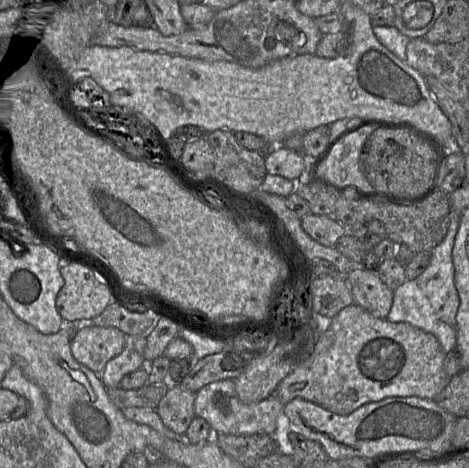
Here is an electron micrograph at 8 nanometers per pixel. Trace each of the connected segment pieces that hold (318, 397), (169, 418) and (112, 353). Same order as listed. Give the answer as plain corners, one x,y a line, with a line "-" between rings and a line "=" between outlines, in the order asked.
354,302
332,319
319,322
319,332
311,348
299,357
291,372
270,395
283,405
294,398
303,398
333,413
348,415
366,403
387,397
434,399
450,380
444,370
446,354
437,338
410,324
377,318
=
169,384
168,390
155,408
167,428
180,435
186,433
196,416
195,393
180,384
=
96,325
80,328
70,343
73,358
94,373
101,373
109,360
119,355
125,334
114,327

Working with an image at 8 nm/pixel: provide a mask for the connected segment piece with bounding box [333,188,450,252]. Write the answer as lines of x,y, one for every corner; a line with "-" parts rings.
345,188
340,190
333,217
347,231
360,230
370,221
378,220
384,225
388,239
407,245
413,252
421,252
431,251
444,239
450,223
450,208
448,195
439,190
413,205
397,205
379,199
366,199
359,196
355,188

